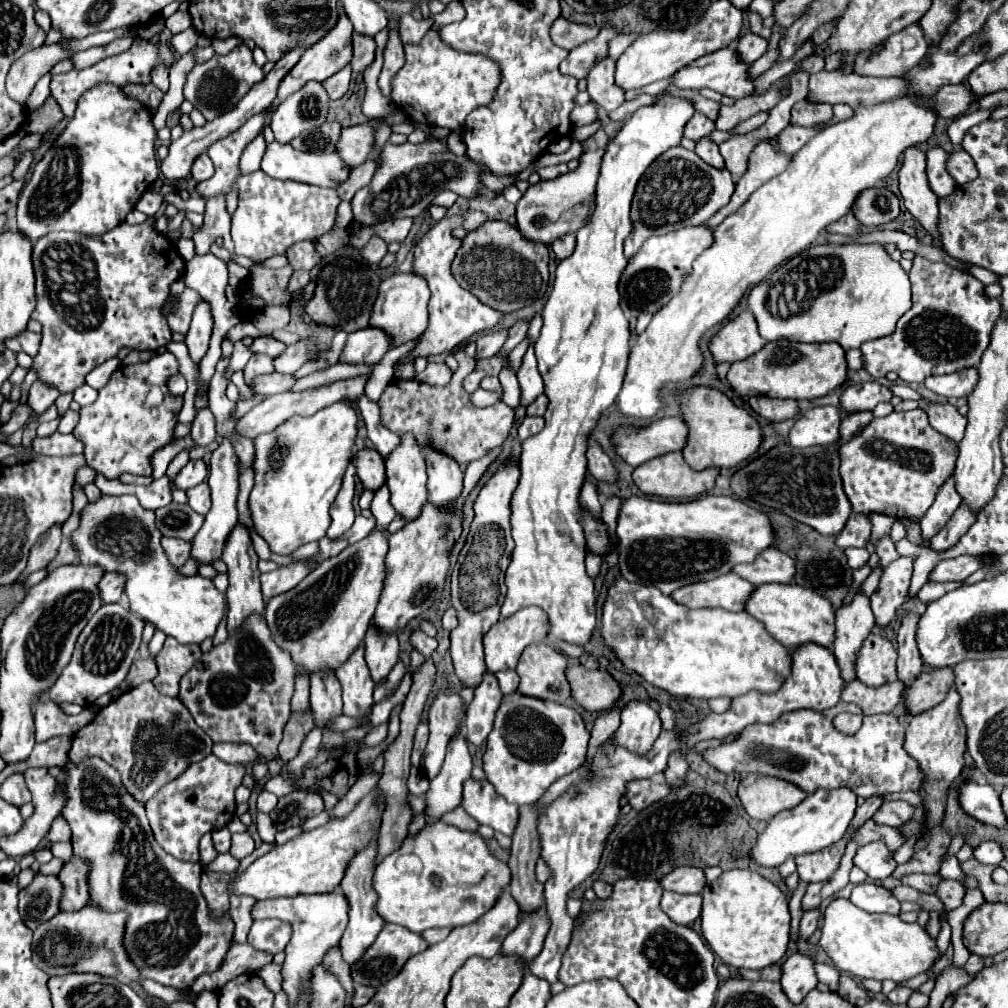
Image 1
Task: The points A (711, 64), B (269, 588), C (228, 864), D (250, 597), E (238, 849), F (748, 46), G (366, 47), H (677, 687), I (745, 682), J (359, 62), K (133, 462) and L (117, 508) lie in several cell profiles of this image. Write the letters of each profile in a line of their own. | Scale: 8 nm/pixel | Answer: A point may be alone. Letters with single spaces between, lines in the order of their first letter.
A
B
C
D
E
F
G J
H I
K
L

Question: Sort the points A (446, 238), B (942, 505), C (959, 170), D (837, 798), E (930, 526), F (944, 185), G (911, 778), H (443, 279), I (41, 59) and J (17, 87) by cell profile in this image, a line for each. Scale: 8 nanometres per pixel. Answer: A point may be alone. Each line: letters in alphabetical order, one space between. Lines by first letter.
A H
B E
C
D
F
G
I J

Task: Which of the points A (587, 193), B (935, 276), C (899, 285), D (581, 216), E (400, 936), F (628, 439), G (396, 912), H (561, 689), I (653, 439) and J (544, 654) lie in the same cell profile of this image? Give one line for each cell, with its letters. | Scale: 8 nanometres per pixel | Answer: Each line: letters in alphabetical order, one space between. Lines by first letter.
A D
B
C
E
F I
G
H J

